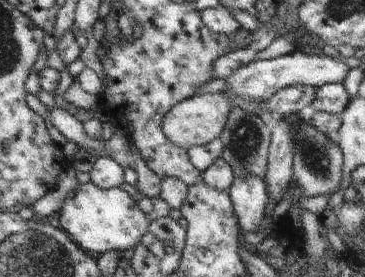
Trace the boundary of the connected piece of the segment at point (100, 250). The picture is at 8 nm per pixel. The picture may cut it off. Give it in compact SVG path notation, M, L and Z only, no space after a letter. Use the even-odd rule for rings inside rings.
M89 181L87 185L79 185L73 199L67 199L59 211L59 221L63 231L69 231L85 251L95 253L97 257L109 251L127 251L137 249L143 243L143 237L149 233L151 223L157 219L157 215L143 213L139 207L139 201L135 201L127 191L123 189L103 189L97 183Z

